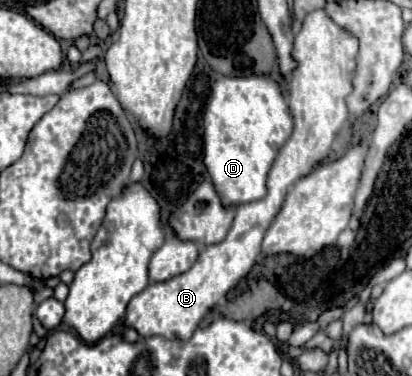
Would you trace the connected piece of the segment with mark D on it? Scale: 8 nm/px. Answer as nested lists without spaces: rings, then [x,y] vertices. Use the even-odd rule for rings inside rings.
[[[269,75],[219,77],[211,86],[203,114],[205,165],[225,205],[249,203],[265,197],[265,179],[283,143],[293,131],[293,117],[283,91]]]

